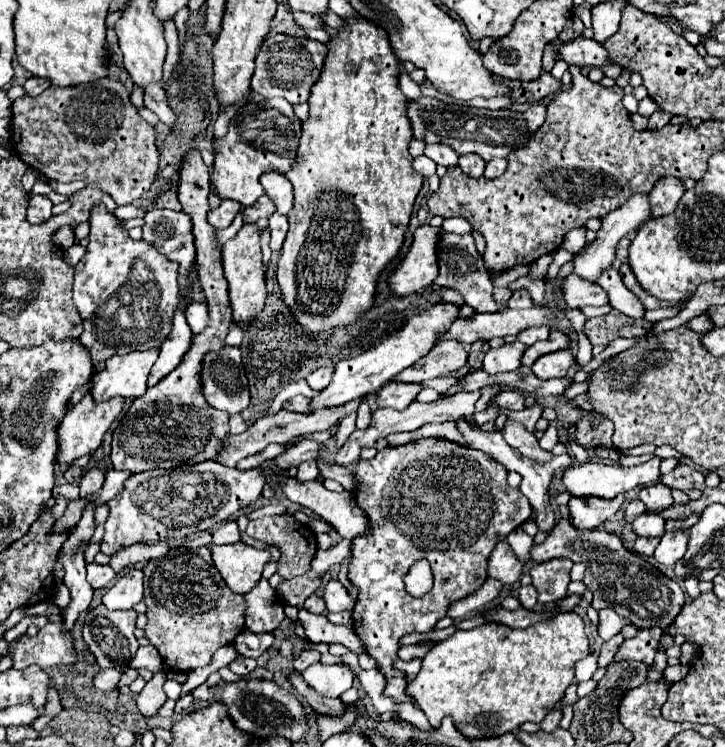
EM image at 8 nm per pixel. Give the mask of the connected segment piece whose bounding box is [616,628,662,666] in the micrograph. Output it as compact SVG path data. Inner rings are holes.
M660 628L640 630L632 640L624 640L622 648L616 654L616 660L644 660L648 666L652 666L660 634Z

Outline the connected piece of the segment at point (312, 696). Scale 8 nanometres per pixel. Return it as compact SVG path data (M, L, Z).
M290 674L288 680L294 684L294 688L306 698L306 702L318 712L318 714L324 714L324 716L342 716L346 712L346 706L344 702L338 698L338 700L332 700L332 698L324 698L320 696L318 692L312 692L312 688L308 688L308 684L304 684L302 676L300 674Z

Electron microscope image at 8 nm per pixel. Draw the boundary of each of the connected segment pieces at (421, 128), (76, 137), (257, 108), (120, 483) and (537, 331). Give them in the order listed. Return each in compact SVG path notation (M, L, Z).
M420 96L418 100L408 102L408 118L412 122L414 138L424 140L426 144L442 142L456 150L458 156L478 154L484 162L492 158L508 158L522 144L526 146L532 140L532 132L524 120L524 114L516 108L500 108L500 110L484 110L472 106L448 104L438 98Z
M104 78L92 84L80 84L72 88L50 86L40 96L24 96L12 104L12 128L10 146L18 158L30 168L56 182L82 180L88 188L100 188L108 192L118 206L130 204L144 196L154 184L160 152L156 148L158 132L150 126L130 102L126 86L116 78Z
M272 98L262 102L248 102L242 106L222 140L214 140L214 168L212 186L220 198L230 198L242 206L252 206L262 194L260 176L264 172L286 174L294 164L294 148L298 148L302 136L302 122L296 118L292 106L284 98Z
M110 470L106 474L106 482L102 486L102 490L96 494L96 506L102 502L110 502L114 496L118 496L124 490L124 482L132 476L132 472L118 472L118 470Z
M540 326L540 328L526 328L524 332L518 334L518 340L522 344L526 344L526 346L532 346L534 342L546 340L546 338L548 338L548 328L544 328L544 326Z

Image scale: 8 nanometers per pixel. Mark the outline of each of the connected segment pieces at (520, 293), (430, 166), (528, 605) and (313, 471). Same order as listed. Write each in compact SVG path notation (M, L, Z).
M516 290L512 292L510 300L508 300L508 308L532 308L532 298L528 294L528 290Z
M418 156L418 158L414 158L414 170L418 174L422 174L424 178L430 178L436 174L436 164L428 156Z
M530 584L530 586L520 586L518 590L518 600L522 604L522 608L526 610L532 610L536 606L536 588Z
M316 460L302 462L302 464L298 466L296 478L298 478L298 480L314 480L314 478L318 478L318 466L316 466Z

